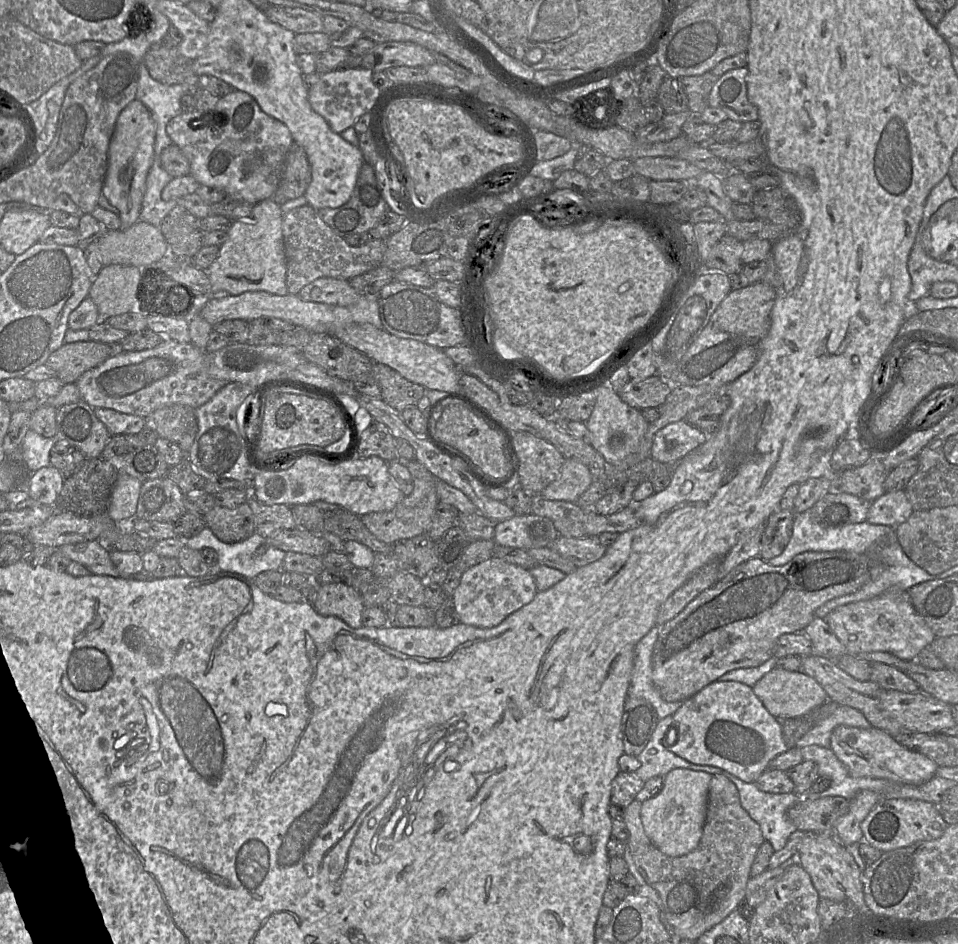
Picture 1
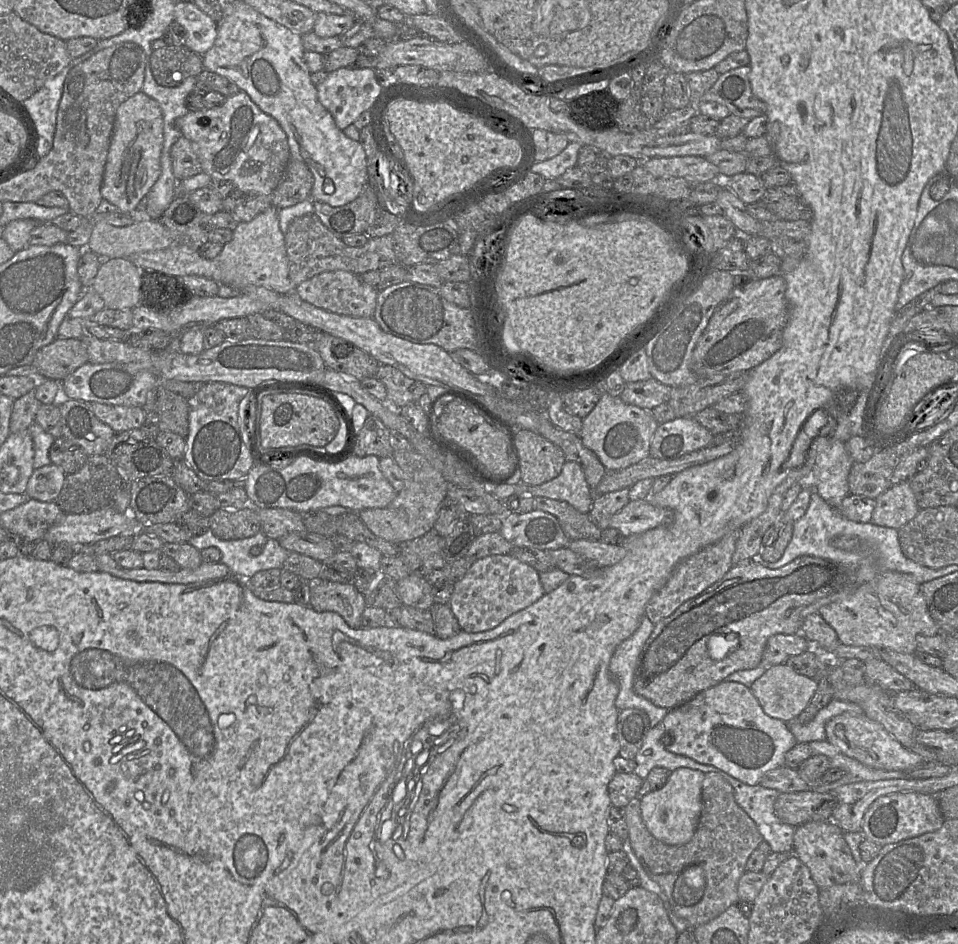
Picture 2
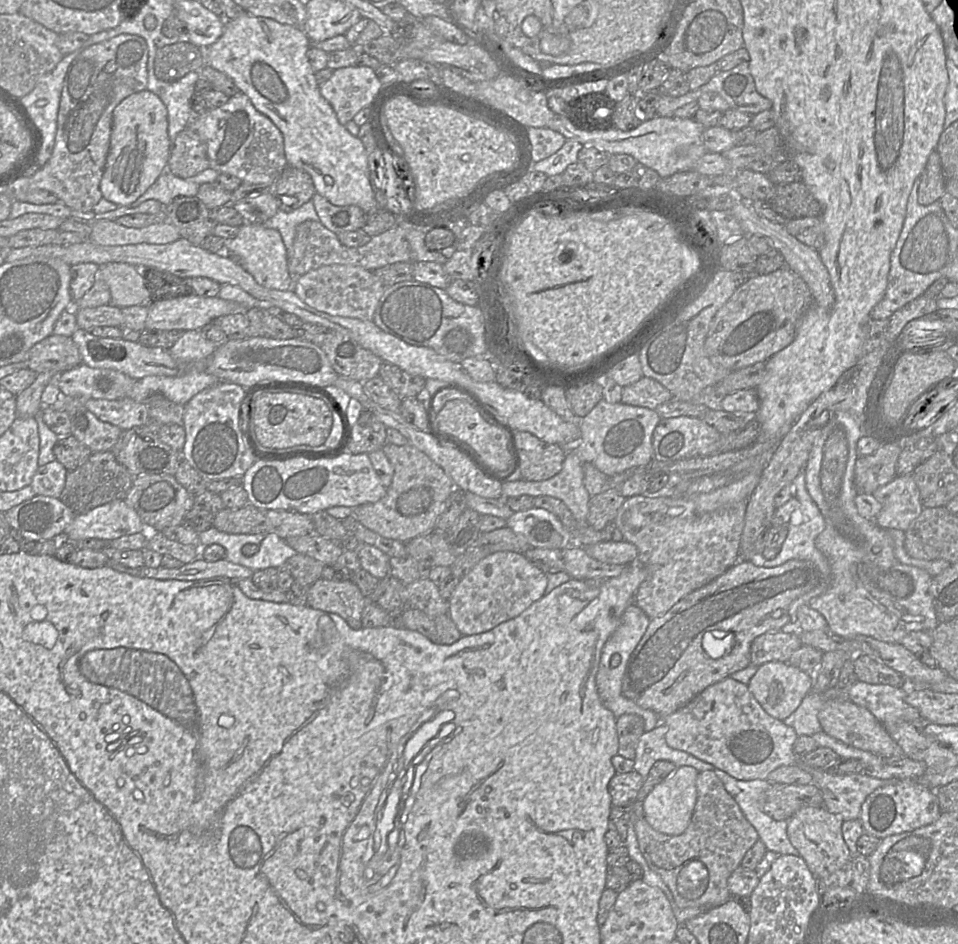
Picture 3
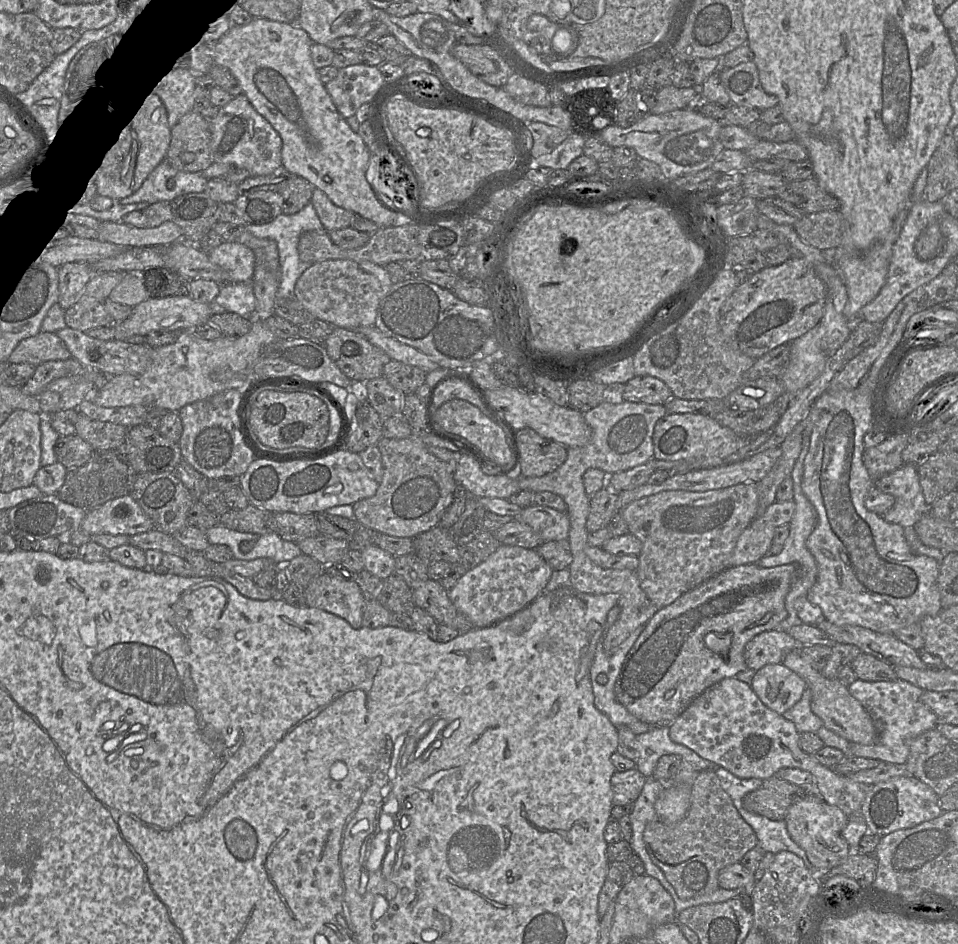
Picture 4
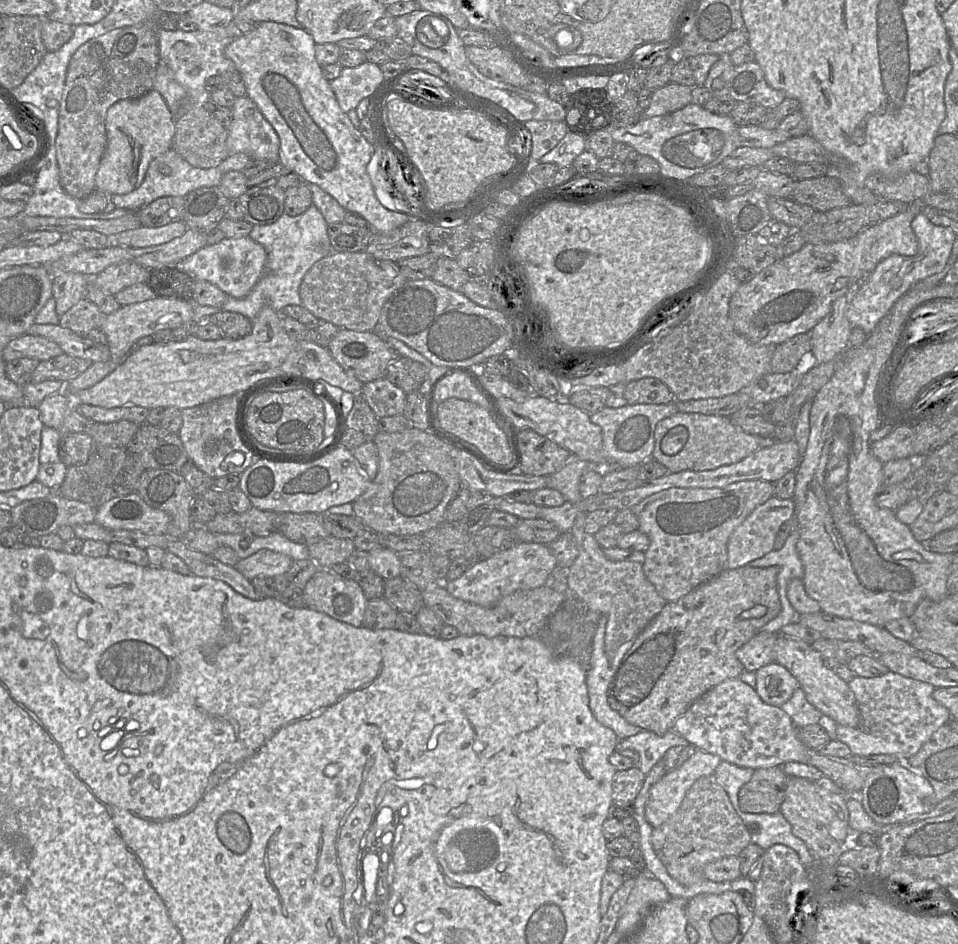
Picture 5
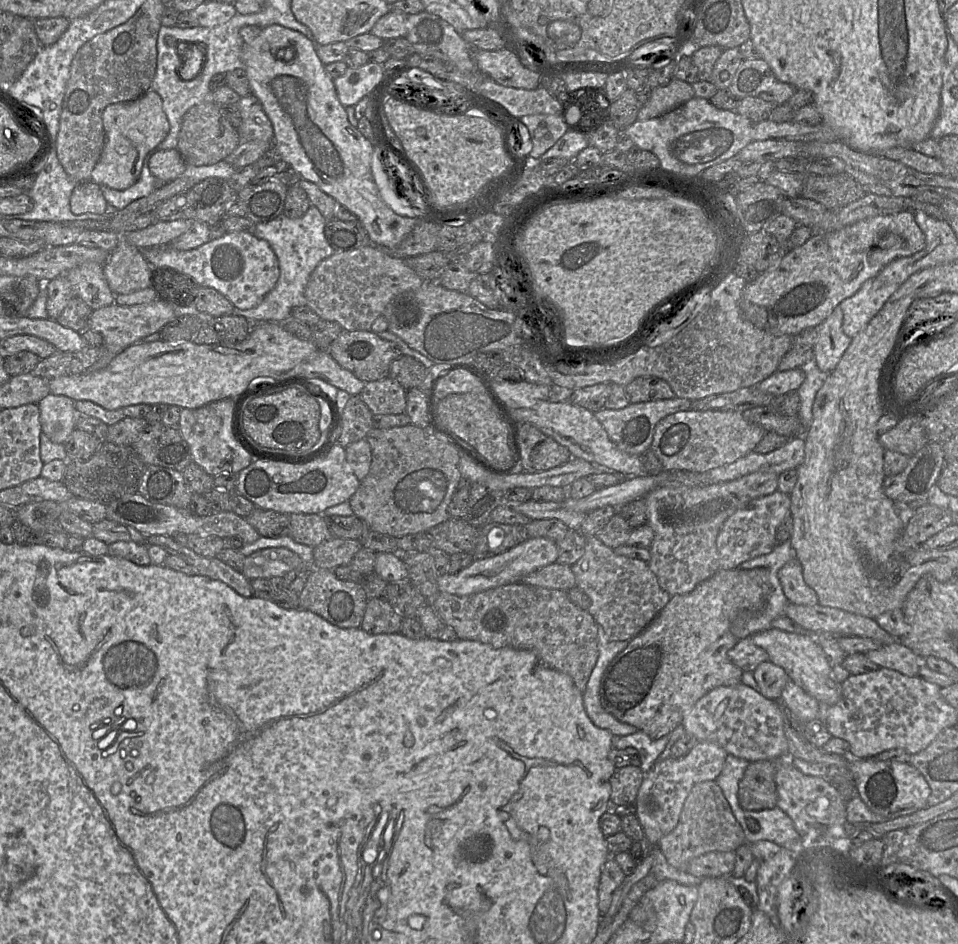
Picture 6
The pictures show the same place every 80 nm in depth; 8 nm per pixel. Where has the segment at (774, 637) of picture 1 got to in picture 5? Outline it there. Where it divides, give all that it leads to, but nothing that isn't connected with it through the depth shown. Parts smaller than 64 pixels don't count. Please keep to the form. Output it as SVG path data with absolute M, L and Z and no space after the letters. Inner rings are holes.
M746 565L726 569L679 600L667 602L637 636L616 667L607 690L610 707L630 724L663 735L672 730L676 719L703 694L727 679L738 678L745 669L736 657L736 651L781 611L778 573L777 566L758 568Z

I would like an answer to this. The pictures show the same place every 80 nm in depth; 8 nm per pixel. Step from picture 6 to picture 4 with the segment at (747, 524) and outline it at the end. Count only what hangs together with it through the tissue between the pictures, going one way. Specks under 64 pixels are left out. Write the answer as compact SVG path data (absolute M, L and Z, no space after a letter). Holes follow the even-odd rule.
M795 501L774 502L749 524L739 536L731 566L757 563L768 553L777 527L790 524L796 508Z

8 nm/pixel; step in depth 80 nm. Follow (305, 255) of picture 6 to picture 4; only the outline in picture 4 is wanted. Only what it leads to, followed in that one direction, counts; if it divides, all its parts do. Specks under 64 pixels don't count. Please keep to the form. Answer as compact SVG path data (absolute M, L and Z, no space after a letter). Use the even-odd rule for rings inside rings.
M311 201L299 212L286 215L281 213L273 221L266 224L246 224L246 230L257 238L272 239L277 243L281 278L276 292L277 299L294 299L294 287L297 279L312 264L303 262L298 254L298 241L300 235L309 230L324 229ZM251 282L221 284L215 302L228 312L235 312L247 319L254 315L256 297Z

